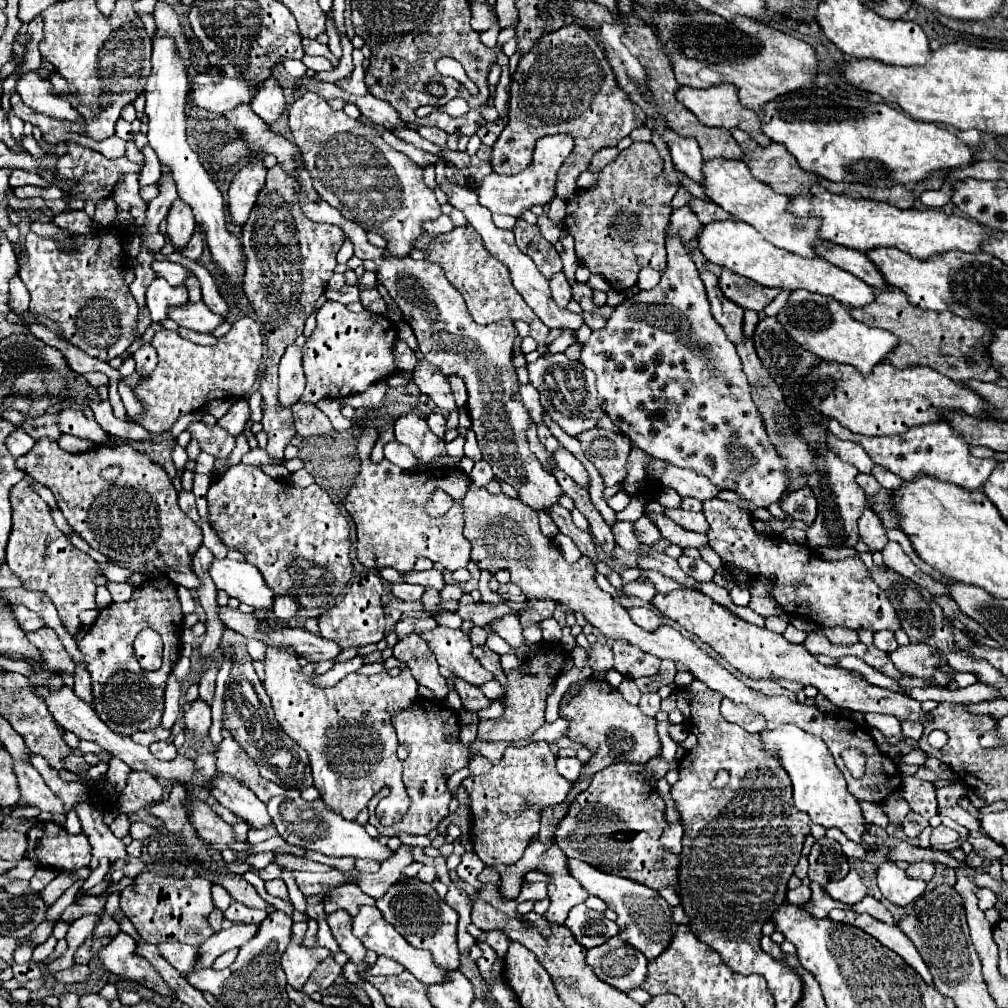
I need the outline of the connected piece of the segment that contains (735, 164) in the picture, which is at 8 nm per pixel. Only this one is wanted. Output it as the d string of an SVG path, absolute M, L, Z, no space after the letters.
M712 158L702 164L702 182L706 196L724 208L728 214L736 216L738 220L754 226L770 244L776 248L788 250L798 256L814 258L814 242L818 242L818 218L794 218L786 206L790 204L788 196L776 194L764 182L754 180L748 166L742 160L728 160L728 158Z

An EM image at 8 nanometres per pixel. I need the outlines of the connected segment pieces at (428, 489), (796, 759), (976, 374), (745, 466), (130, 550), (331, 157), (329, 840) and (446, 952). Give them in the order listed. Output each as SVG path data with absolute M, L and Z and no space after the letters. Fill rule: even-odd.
M364 428L358 436L360 472L344 500L344 506L356 524L358 562L372 570L392 566L398 572L408 572L414 568L414 562L424 556L432 562L440 562L448 572L464 568L470 562L470 542L466 542L466 538L462 536L464 512L460 502L470 486L468 474L458 468L406 472L386 458L374 464L370 456L376 440L376 428ZM436 488L448 492L454 498L452 510L442 518L430 518L424 512L424 502Z
M794 724L780 726L778 730L766 730L760 736L764 740L766 750L776 752L780 764L790 774L790 780L794 786L794 806L800 812L806 812L812 818L812 822L824 826L826 830L838 828L848 840L860 844L866 852L876 848L876 846L870 846L862 840L862 836L868 830L866 830L866 822L864 822L860 804L854 796L848 794L846 780L842 778L842 772L838 770L832 754L828 752L826 744L818 736L804 732Z
M888 286L888 288L872 288L874 290L874 302L862 306L862 308L850 308L850 316L866 326L884 328L898 336L898 346L894 352L886 356L890 364L896 368L910 368L910 366L930 366L932 370L944 374L946 378L954 382L962 380L982 380L982 382L996 382L1000 374L992 368L990 356L986 346L992 340L990 328L986 328L982 322L960 318L952 312L934 312L934 310L922 310L918 306L910 306L908 298L900 294L900 290Z
M670 236L666 238L666 250L668 266L660 282L652 290L642 290L614 308L606 326L592 332L590 340L582 344L580 362L596 374L600 408L610 416L614 426L648 456L696 470L716 486L740 492L756 506L766 508L778 502L788 486L786 460L778 458L768 440L762 418L750 398L750 384L742 372L736 346L714 320L704 282L690 254L678 238Z
M40 438L30 454L16 458L16 466L32 480L50 488L70 528L112 562L126 562L132 566L154 564L156 570L164 572L174 584L188 590L200 588L200 580L192 570L192 556L202 544L202 532L198 524L180 510L178 492L166 470L146 454L128 444L68 454L56 440ZM110 464L120 464L122 474L116 482L102 482L100 470ZM102 492L108 492L108 496L100 496Z
M306 92L306 96L290 106L288 124L294 136L294 144L302 150L302 158L306 162L312 186L318 196L330 206L338 208L346 220L360 224L366 232L376 232L384 236L390 254L396 254L398 258L408 256L414 240L424 234L422 222L436 220L442 214L434 192L428 190L422 180L422 168L404 154L398 154L392 146L388 146L374 128L346 116L344 110L332 110L318 93Z
M276 796L268 802L268 814L270 814L274 826L278 828L280 836L288 844L294 844L294 846L300 846L306 850L322 852L332 858L366 858L366 860L374 860L374 862L384 862L394 854L388 846L380 844L378 838L372 838L364 830L362 824L358 824L356 820L344 820L338 812L328 808L322 800L306 802L302 798L292 800L286 796Z
M400 878L382 898L378 898L378 910L382 916L416 948L430 950L434 962L446 966L446 970L458 970L460 966L460 952L456 942L456 924L458 912L450 908L446 902L440 902L436 890L420 882L418 878Z

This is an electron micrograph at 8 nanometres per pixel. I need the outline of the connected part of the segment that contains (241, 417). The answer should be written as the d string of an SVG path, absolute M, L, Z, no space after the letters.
M234 402L232 404L232 408L228 410L228 414L218 422L224 430L228 430L230 434L234 434L234 436L238 436L238 434L242 434L244 430L246 430L246 424L248 424L248 420L250 420L250 406L248 406L248 402Z

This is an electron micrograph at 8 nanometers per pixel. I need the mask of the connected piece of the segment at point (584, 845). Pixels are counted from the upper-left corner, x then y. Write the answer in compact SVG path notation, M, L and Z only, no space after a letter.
M622 762L608 766L598 772L592 778L590 788L572 802L566 822L558 826L558 846L568 858L588 862L602 872L630 878L654 890L672 886L674 892L680 894L680 854L670 854L660 846L660 836L668 826L664 810L666 804L660 798L656 784L648 784L640 766Z

